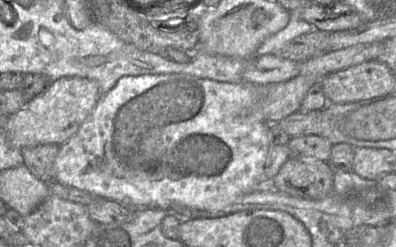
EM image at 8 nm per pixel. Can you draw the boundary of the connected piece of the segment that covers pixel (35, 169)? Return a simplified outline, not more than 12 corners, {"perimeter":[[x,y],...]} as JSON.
{"perimeter":[[59,147],[22,148],[23,166],[44,182],[56,182]]}

